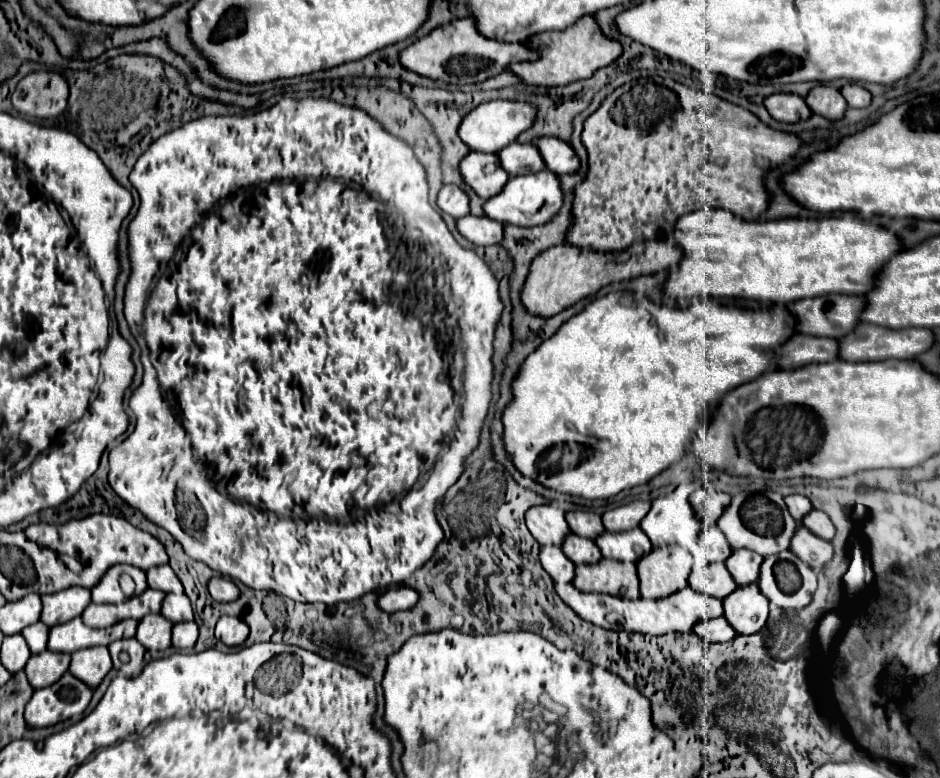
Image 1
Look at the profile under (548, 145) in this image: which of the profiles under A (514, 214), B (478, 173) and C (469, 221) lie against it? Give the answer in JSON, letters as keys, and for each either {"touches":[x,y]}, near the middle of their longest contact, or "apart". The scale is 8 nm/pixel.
{"A":{"touches":[551,171]},"B":"apart","C":"apart"}

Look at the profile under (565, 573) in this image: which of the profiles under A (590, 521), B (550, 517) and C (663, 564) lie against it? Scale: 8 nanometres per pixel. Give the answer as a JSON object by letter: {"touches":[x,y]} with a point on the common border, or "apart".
{"A":"apart","B":{"touches":[551,544]},"C":"apart"}

